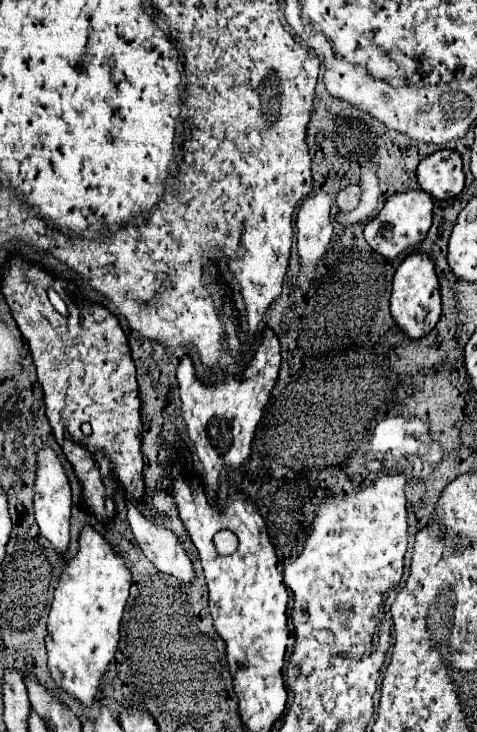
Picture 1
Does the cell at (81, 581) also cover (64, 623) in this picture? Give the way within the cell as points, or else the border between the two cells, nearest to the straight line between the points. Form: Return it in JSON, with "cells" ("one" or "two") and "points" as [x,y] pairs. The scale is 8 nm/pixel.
{"cells":"one","points":[[72,628]]}

